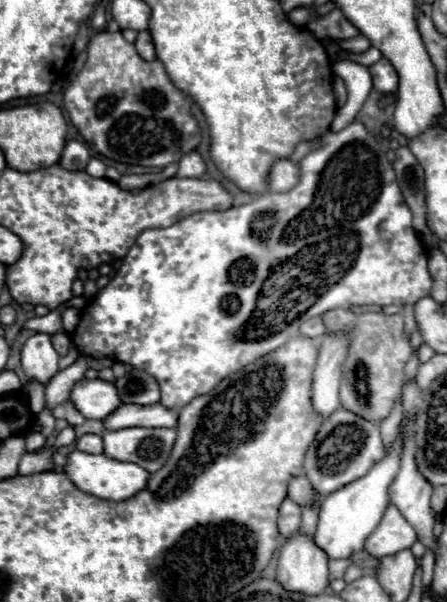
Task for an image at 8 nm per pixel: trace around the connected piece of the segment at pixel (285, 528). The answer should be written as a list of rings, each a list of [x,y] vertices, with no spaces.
[[[285,498],[281,508],[279,508],[279,532],[287,538],[291,534],[295,534],[301,526],[301,506],[295,504],[291,498]]]

